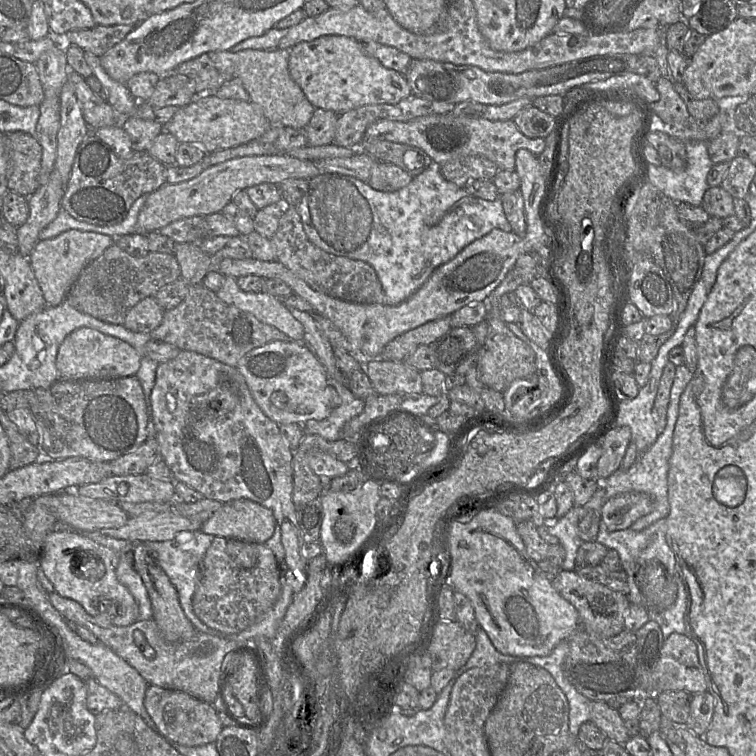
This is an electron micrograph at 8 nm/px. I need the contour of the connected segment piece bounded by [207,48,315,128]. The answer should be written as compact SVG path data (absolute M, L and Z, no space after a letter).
M246 49L235 53L226 50L207 54L218 71L241 80L250 101L262 109L273 125L304 128L309 123L315 107L289 74L290 49Z

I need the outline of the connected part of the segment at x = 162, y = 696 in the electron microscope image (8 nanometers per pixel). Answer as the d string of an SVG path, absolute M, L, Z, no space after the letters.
M148 685L144 697L144 706L159 733L168 742L183 746L201 746L215 743L223 729L215 704L206 703L182 691Z

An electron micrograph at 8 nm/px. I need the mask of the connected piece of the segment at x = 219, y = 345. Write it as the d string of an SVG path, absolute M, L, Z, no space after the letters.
M203 283L190 286L185 299L175 308L166 310L161 324L150 332L152 340L166 342L180 350L193 351L230 366L236 366L249 351L272 341L292 341L276 327L260 322L253 314L223 302L216 293L206 288Z

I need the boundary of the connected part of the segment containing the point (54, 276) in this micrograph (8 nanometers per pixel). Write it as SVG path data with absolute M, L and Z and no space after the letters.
M68 230L54 238L39 240L28 260L46 304L52 307L60 305L84 267L112 246L115 240L109 235L79 230Z

